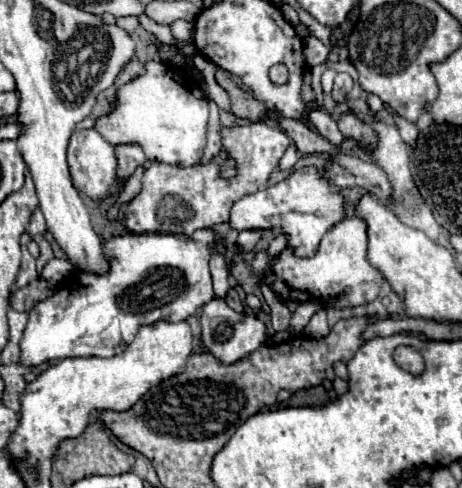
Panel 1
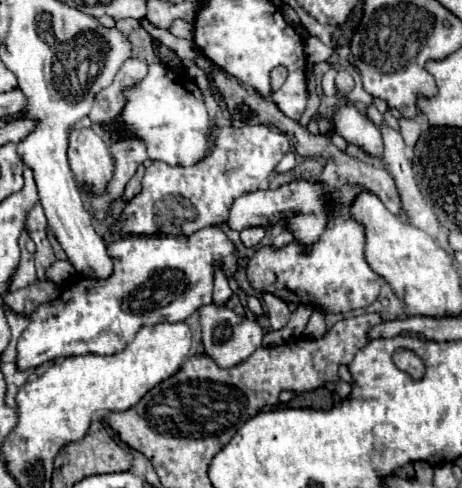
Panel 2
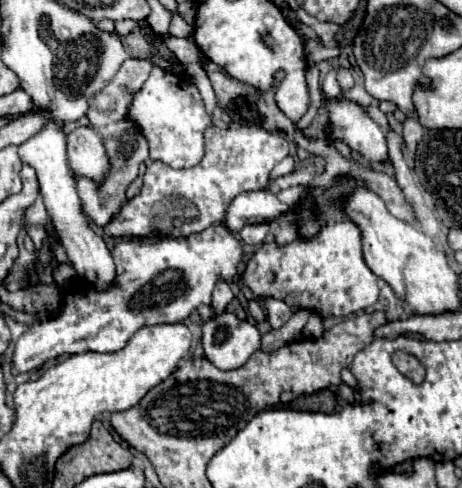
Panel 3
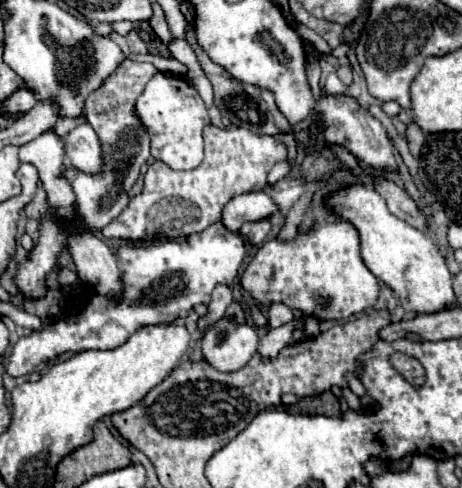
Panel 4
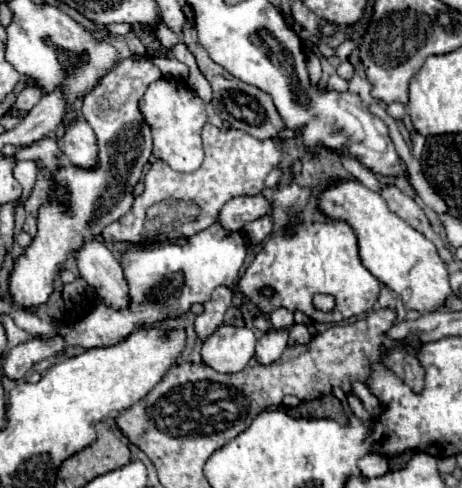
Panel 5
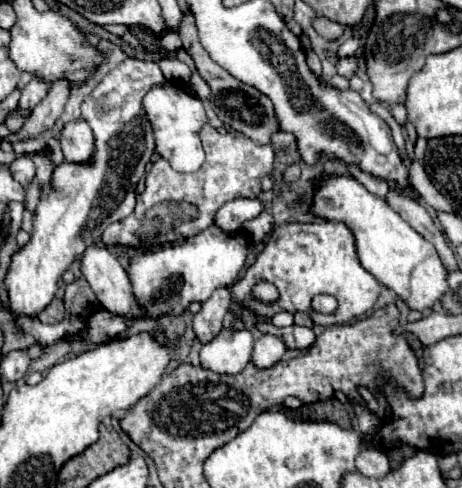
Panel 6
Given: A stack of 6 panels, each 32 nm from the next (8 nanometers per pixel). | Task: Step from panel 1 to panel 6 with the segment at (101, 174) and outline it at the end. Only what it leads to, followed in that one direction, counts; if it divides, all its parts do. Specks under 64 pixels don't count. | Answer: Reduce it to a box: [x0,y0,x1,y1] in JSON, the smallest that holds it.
[60,118,94,162]

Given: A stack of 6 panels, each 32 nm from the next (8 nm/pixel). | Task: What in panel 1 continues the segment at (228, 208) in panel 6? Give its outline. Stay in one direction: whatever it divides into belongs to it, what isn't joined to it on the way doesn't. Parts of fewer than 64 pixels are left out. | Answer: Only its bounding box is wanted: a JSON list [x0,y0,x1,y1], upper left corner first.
[230,168,344,256]

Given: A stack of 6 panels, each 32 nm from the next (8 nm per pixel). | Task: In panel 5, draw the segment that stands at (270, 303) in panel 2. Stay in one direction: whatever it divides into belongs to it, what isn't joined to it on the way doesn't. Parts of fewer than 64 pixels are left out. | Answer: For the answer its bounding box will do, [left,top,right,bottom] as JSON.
[270,308,294,328]

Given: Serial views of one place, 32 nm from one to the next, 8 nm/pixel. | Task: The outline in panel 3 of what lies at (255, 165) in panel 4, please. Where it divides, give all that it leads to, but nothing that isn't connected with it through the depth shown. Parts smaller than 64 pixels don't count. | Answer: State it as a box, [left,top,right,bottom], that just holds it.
[104,126,288,238]

